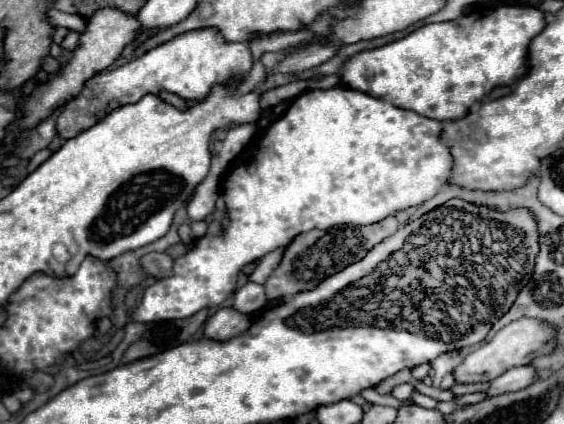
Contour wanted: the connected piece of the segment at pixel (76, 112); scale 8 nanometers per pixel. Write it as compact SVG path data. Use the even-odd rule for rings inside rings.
M217 27L185 31L113 71L101 71L91 77L83 91L71 99L65 111L59 115L57 133L63 139L71 139L79 131L89 129L89 125L95 125L105 113L117 109L117 105L139 101L145 93L159 93L161 89L171 91L187 101L201 101L209 95L213 85L227 83L233 77L243 79L251 71L251 65L253 55L249 45L243 41L225 41Z

